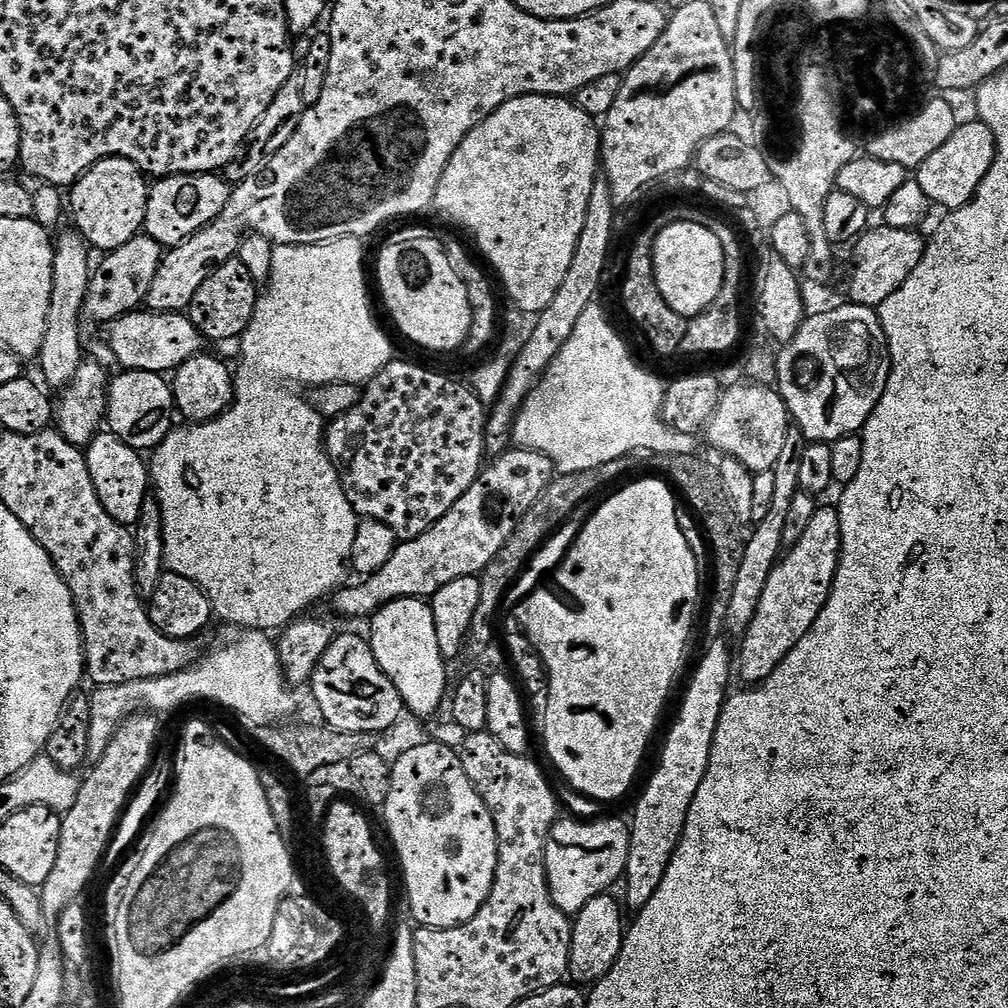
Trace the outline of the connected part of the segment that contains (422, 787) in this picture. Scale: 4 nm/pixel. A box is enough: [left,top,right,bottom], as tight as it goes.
[382,742,498,928]

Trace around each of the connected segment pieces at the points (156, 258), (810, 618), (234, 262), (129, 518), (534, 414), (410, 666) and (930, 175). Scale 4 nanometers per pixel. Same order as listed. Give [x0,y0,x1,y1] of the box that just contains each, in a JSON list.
[[82,234,162,326],[738,507,841,686],[187,258,258,341],[86,430,150,526],[512,303,697,474],[370,598,447,717],[916,120,996,211]]

